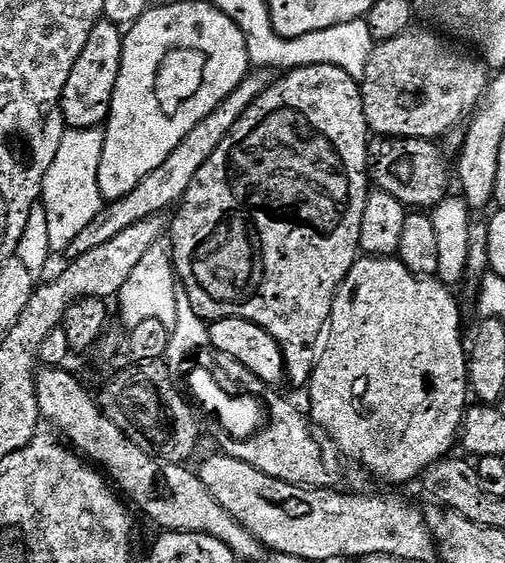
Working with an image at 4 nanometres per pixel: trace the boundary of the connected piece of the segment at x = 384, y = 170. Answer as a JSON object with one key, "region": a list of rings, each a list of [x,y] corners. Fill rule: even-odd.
{"region":[[[375,136],[366,146],[366,168],[369,180],[404,206],[417,207],[419,210],[426,211],[432,206],[441,204],[448,196],[446,188],[452,185],[452,169],[451,166],[450,169],[446,166],[441,151],[434,145],[437,144],[433,140],[420,137]]]}

